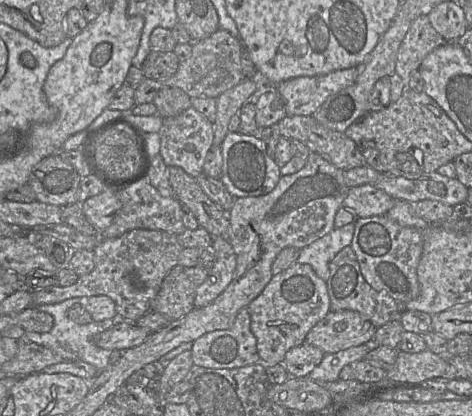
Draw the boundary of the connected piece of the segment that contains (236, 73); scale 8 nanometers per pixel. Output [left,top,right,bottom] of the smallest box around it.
[135,28,246,105]

